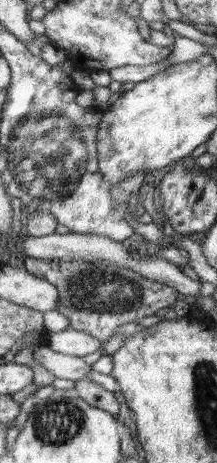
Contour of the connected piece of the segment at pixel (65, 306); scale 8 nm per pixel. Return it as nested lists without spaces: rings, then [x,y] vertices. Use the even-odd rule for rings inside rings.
[[[33,257],[24,258],[29,274],[41,277],[59,290],[59,306],[55,308],[69,320],[68,328],[85,331],[86,334],[106,342],[119,325],[135,322],[143,316],[151,316],[161,308],[174,304],[179,292],[163,282],[149,280],[125,266],[105,264],[101,260],[46,261]]]

